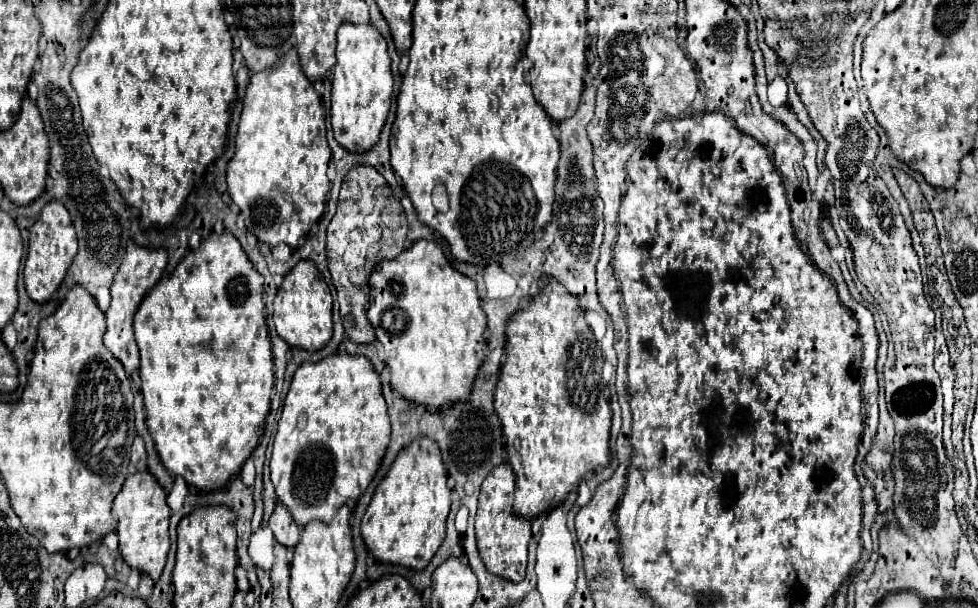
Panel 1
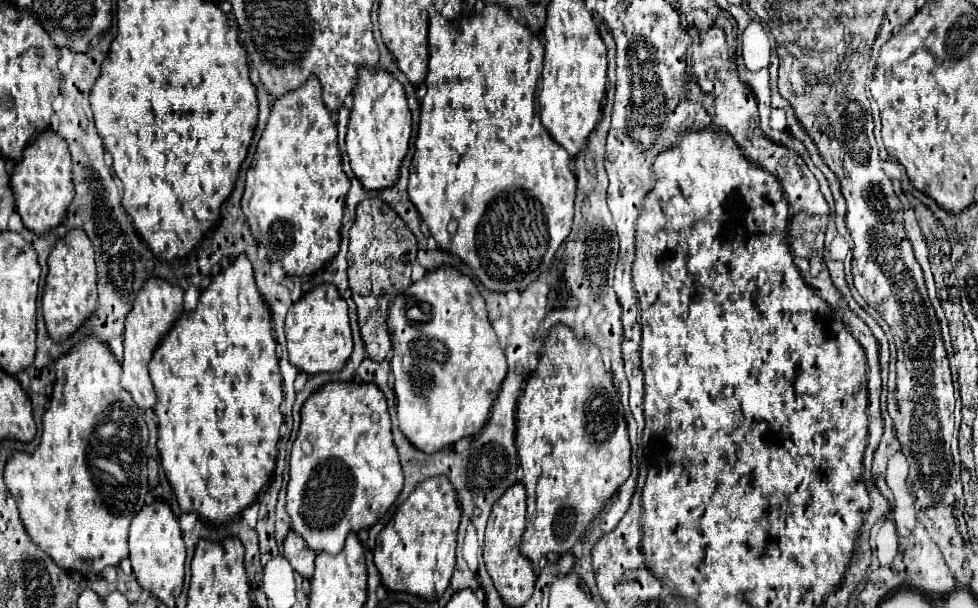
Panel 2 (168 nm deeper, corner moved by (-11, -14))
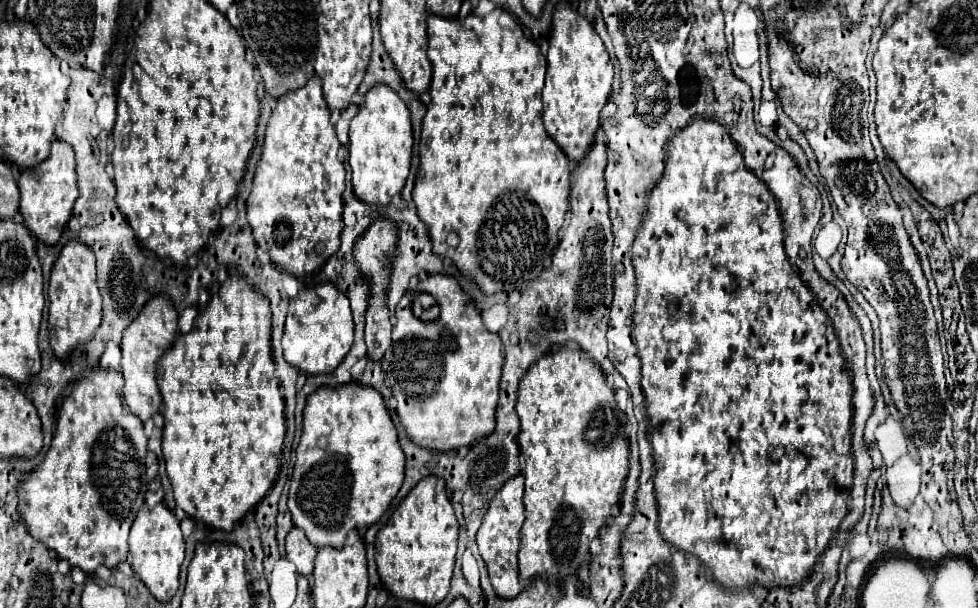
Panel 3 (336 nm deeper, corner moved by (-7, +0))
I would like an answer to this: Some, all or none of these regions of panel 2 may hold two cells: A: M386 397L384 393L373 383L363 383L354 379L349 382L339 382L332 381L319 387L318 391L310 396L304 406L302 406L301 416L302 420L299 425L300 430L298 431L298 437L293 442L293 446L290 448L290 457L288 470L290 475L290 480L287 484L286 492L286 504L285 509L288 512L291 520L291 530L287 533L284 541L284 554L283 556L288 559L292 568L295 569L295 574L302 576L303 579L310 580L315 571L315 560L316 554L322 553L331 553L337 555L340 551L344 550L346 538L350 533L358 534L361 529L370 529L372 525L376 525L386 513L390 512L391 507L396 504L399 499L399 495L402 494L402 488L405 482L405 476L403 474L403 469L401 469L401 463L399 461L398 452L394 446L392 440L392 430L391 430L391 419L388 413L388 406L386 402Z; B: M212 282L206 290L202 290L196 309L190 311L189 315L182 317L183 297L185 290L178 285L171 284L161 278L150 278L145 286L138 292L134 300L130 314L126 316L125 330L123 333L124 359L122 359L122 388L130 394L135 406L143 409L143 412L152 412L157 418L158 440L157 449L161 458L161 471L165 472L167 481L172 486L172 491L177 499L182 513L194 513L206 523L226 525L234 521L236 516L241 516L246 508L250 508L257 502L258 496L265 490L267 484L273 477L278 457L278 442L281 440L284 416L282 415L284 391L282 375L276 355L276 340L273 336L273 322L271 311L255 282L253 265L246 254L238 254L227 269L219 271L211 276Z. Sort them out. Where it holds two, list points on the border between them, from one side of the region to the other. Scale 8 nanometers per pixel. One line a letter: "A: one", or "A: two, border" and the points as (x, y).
A: two, border (291, 530), (293, 529), (297, 532), (316, 553)
B: two, border (181, 316), (161, 339), (149, 360), (148, 373), (156, 395), (156, 402), (152, 411)

